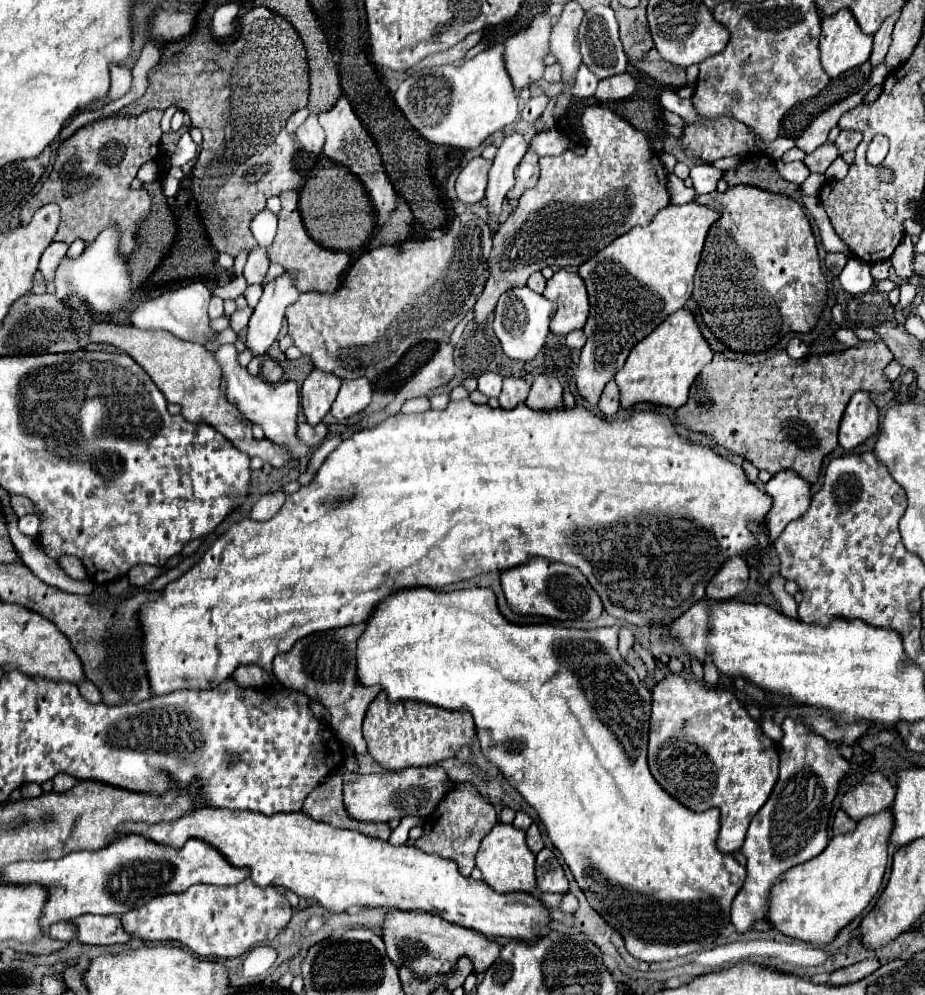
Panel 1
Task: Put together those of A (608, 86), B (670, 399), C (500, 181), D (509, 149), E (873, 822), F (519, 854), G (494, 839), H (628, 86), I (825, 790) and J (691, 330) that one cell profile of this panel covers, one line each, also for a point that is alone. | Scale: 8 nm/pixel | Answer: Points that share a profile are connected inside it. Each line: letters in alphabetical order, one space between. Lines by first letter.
A H
B J
C D
E
F G
I

